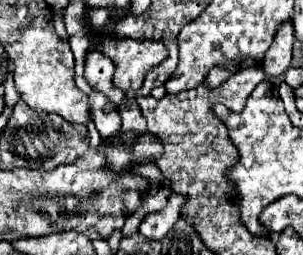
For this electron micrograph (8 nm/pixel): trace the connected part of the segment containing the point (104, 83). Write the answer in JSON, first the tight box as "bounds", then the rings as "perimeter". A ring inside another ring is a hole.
{"bounds":[84,50,126,106],"perimeter":[[[92,50],[86,56],[86,66],[84,66],[86,82],[94,90],[106,94],[110,98],[110,102],[114,102],[116,106],[122,106],[126,102],[126,92],[118,90],[114,86],[114,82],[112,82],[114,70],[116,70],[116,66],[114,66],[114,62],[106,54],[102,54],[98,50]]]}

